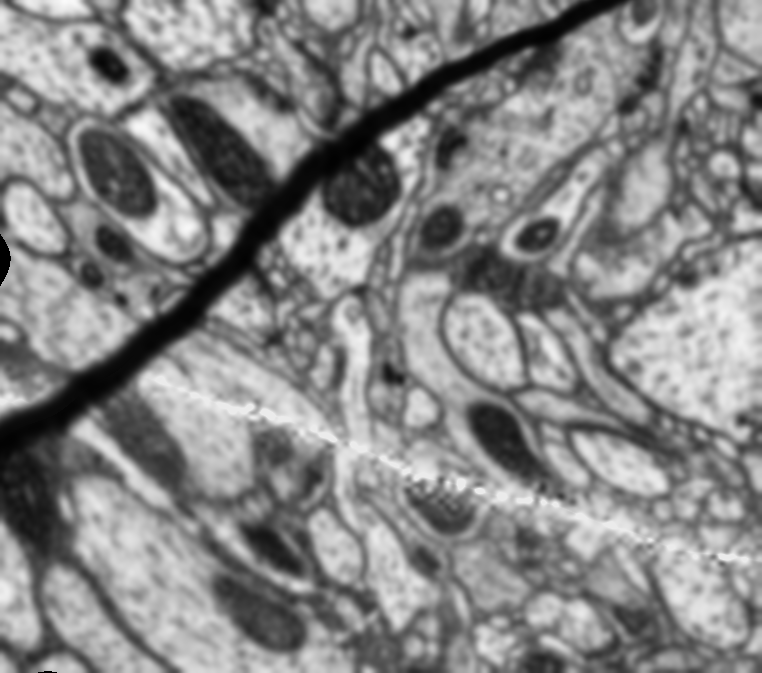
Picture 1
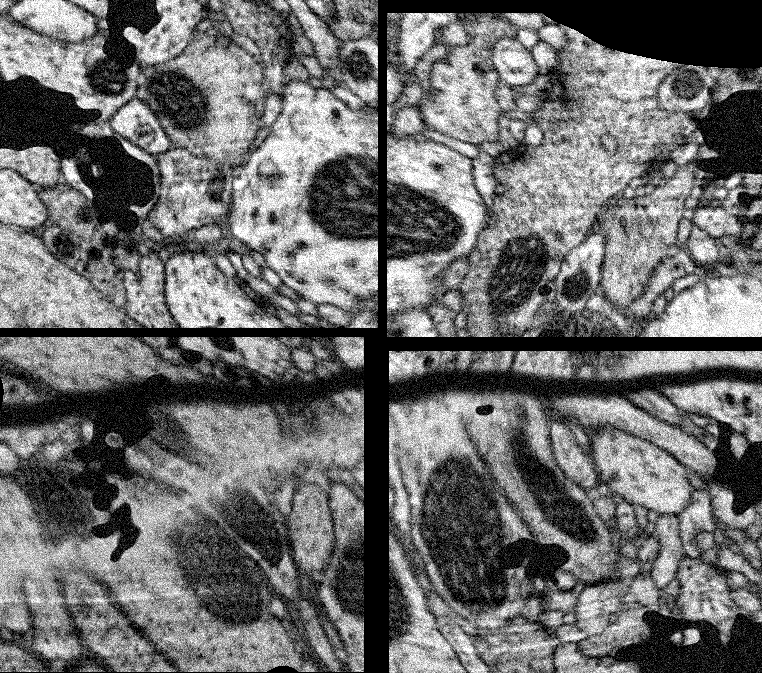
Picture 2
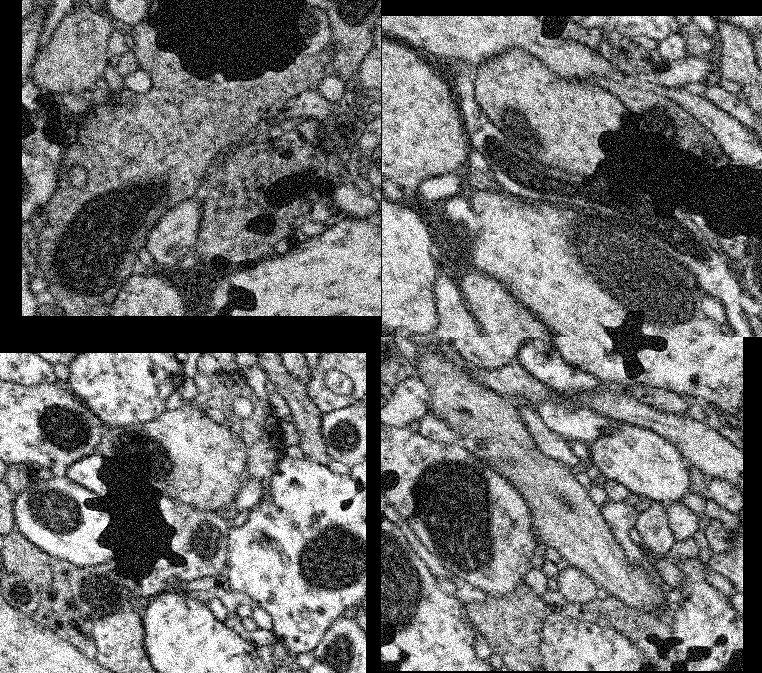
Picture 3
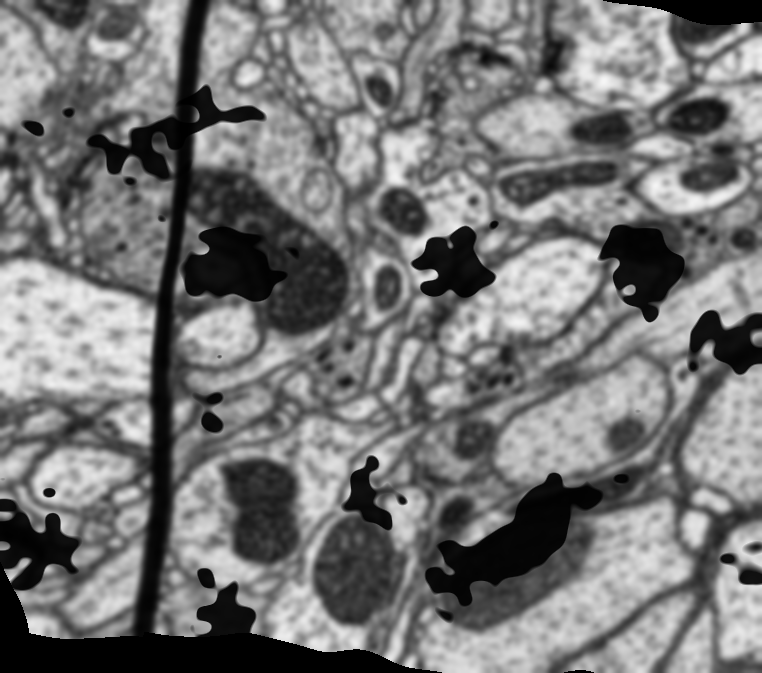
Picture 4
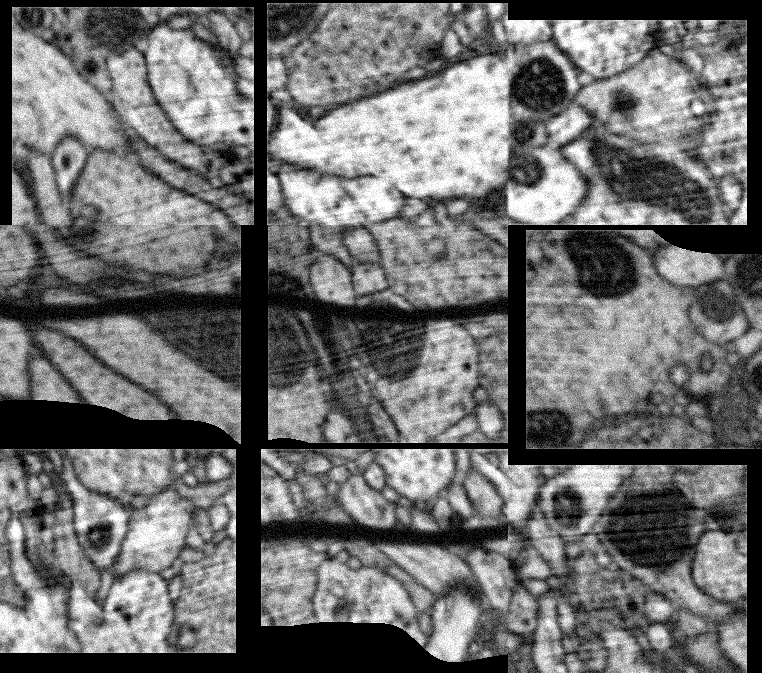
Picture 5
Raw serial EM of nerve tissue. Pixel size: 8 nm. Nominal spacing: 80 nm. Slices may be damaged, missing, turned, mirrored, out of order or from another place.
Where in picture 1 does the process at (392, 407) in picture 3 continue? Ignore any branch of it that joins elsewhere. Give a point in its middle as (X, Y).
(421, 409)

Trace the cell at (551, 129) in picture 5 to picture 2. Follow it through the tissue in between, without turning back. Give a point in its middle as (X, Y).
(132, 120)

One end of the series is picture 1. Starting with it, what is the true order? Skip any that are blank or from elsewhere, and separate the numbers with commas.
1, 2, 3, 4, 5

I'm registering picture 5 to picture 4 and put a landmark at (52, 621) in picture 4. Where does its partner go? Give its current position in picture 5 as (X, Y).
(447, 571)

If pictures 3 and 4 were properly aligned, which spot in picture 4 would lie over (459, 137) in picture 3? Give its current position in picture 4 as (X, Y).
(682, 455)

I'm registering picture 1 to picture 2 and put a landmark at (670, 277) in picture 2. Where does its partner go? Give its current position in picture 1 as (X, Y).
(679, 239)

